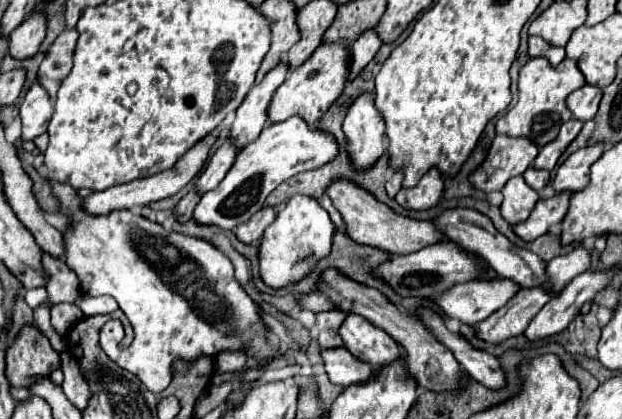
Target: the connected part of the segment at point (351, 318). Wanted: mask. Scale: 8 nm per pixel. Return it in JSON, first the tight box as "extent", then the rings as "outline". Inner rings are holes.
{"extent":[340,314,402,366],"outline":[[[348,314],[340,328],[340,336],[348,352],[372,366],[382,366],[384,362],[388,364],[402,356],[402,348],[384,330],[376,328],[358,314]]]}

